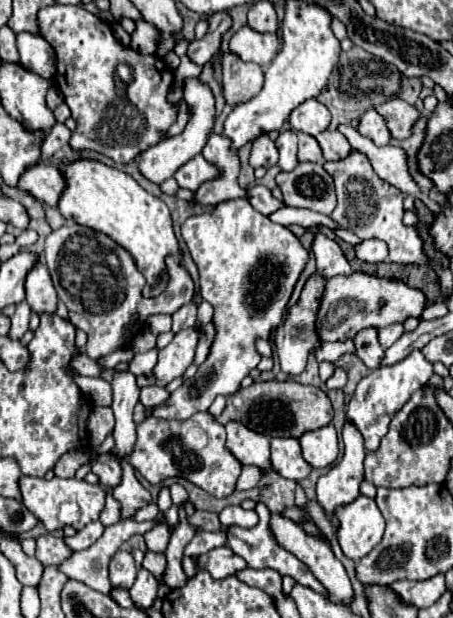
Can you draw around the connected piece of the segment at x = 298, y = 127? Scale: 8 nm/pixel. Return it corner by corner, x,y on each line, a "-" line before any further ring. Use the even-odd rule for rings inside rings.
315,98
299,104
289,116
289,126
295,132
305,132
309,136
317,136
319,132
327,130
329,122
331,122
329,110

